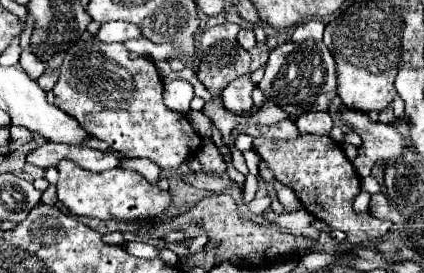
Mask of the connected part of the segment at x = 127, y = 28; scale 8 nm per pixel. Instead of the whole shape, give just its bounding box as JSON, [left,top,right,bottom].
[97,21,141,43]

